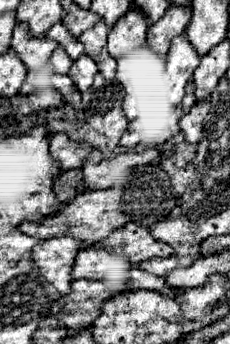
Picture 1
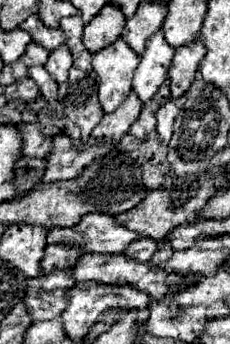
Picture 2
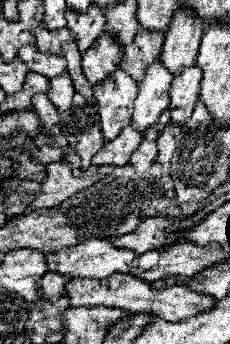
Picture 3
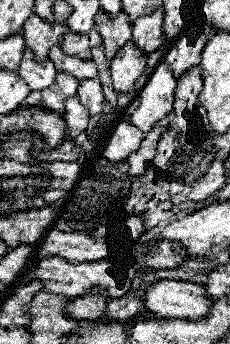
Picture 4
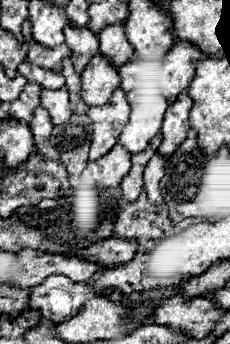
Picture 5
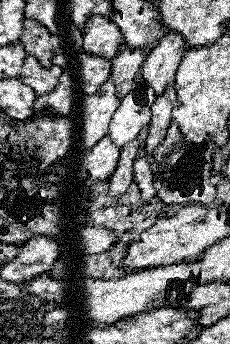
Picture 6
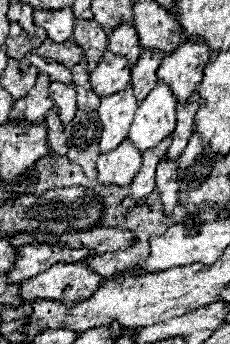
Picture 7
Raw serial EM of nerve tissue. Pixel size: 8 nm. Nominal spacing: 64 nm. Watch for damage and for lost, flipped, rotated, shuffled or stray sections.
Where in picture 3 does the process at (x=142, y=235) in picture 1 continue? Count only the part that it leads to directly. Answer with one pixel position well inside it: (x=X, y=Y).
(x=97, y=258)

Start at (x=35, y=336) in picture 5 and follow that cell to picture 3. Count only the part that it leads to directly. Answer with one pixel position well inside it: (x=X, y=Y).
(x=87, y=328)

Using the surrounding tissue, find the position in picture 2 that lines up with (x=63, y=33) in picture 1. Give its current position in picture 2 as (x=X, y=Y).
(x=40, y=21)

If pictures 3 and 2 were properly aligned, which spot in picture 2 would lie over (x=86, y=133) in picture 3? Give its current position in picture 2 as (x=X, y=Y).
(x=84, y=109)

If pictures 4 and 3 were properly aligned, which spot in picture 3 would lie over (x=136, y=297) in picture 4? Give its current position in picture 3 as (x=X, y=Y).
(x=154, y=305)

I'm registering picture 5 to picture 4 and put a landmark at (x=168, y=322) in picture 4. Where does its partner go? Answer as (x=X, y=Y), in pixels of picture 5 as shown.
(x=169, y=338)

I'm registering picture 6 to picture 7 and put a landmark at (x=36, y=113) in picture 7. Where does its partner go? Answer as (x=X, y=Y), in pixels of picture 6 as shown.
(x=60, y=112)

